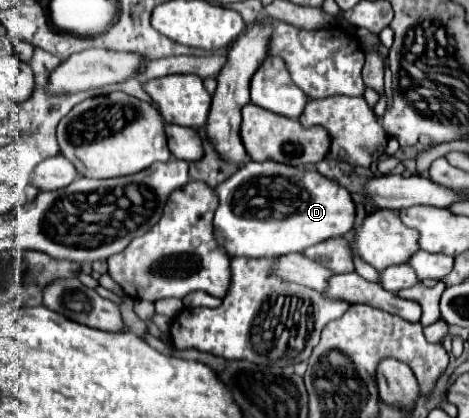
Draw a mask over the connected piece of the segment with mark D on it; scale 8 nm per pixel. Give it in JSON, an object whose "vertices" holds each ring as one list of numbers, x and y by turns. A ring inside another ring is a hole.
{"vertices":[[275,161,245,163,233,177,215,187,219,195,219,207,215,211,215,237,231,257,277,257,289,253,301,253,307,247,325,239,343,237,353,229,355,203,349,191,335,181,323,177,317,171,303,167,291,167]]}

